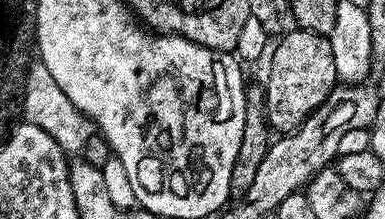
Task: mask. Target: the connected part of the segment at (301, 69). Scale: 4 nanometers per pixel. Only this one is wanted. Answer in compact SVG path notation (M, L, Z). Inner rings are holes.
M300 28L291 30L280 39L282 42L277 47L272 47L269 79L263 82L265 117L274 131L279 130L277 132L292 132L301 126L339 82L328 37Z

